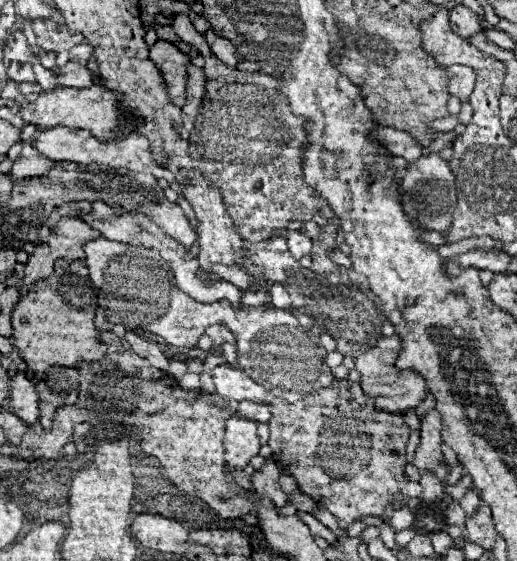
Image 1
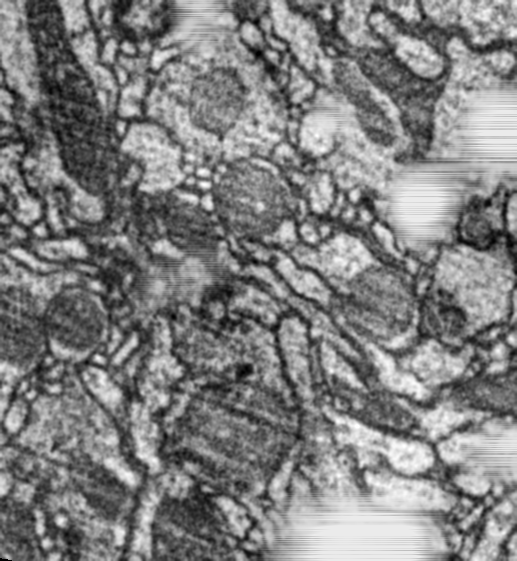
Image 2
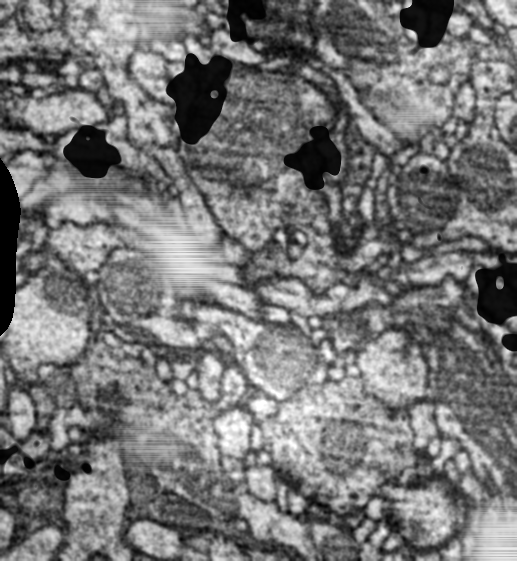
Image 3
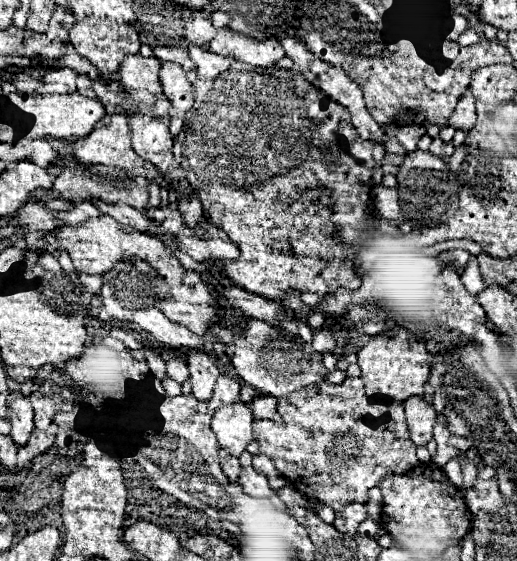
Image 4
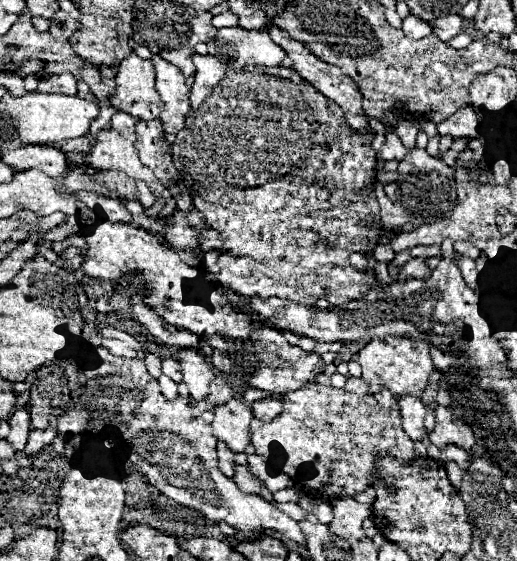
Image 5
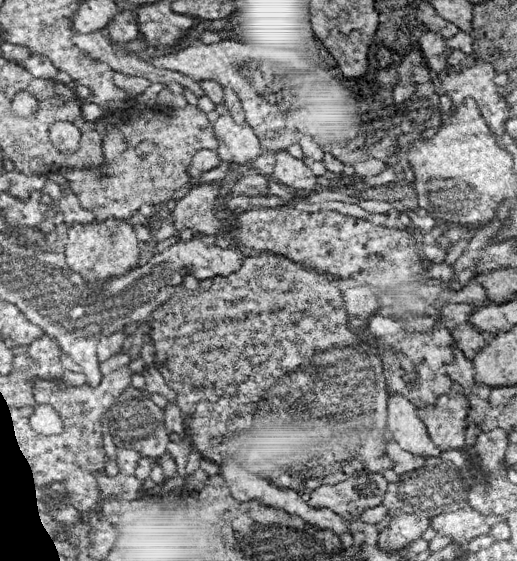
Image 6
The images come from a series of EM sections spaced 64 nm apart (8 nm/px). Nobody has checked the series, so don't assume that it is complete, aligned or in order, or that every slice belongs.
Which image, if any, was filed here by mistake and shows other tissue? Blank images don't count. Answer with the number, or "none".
none

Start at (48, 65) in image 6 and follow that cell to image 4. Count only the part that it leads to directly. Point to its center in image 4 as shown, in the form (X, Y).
(393, 560)

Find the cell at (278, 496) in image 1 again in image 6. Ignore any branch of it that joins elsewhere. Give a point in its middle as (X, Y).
(212, 89)

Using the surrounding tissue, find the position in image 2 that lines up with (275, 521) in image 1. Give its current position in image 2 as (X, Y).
(300, 43)

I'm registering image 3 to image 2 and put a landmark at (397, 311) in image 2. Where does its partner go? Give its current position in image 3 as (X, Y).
(117, 284)

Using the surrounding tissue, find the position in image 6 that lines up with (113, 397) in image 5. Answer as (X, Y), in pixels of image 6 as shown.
(356, 121)

